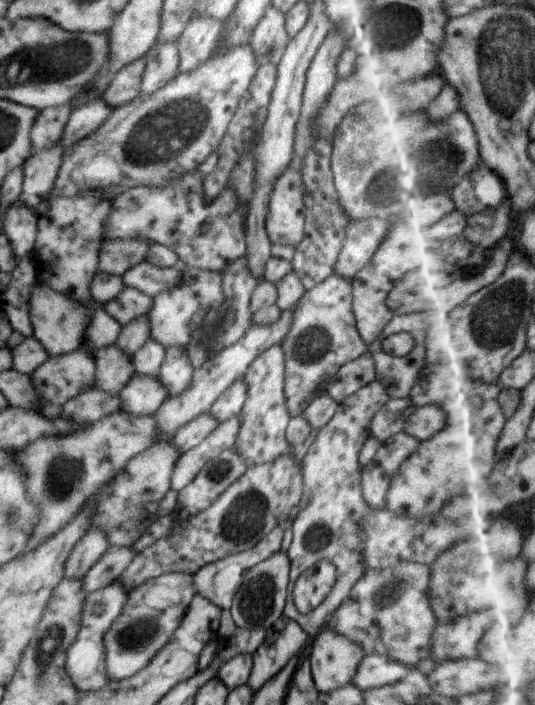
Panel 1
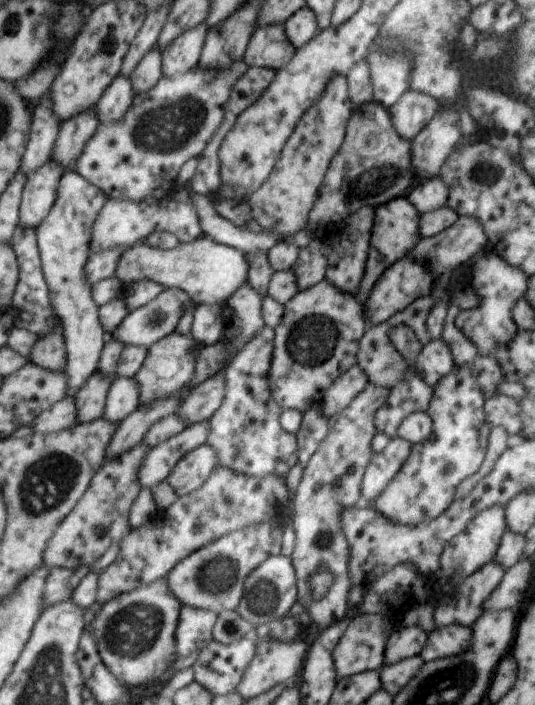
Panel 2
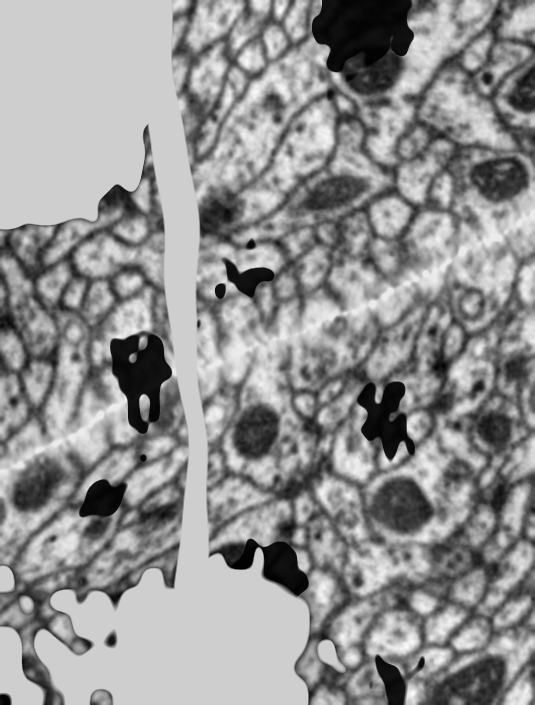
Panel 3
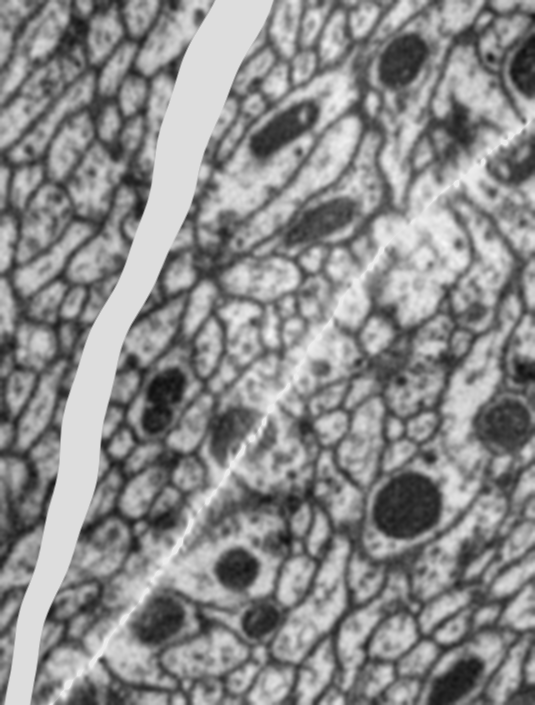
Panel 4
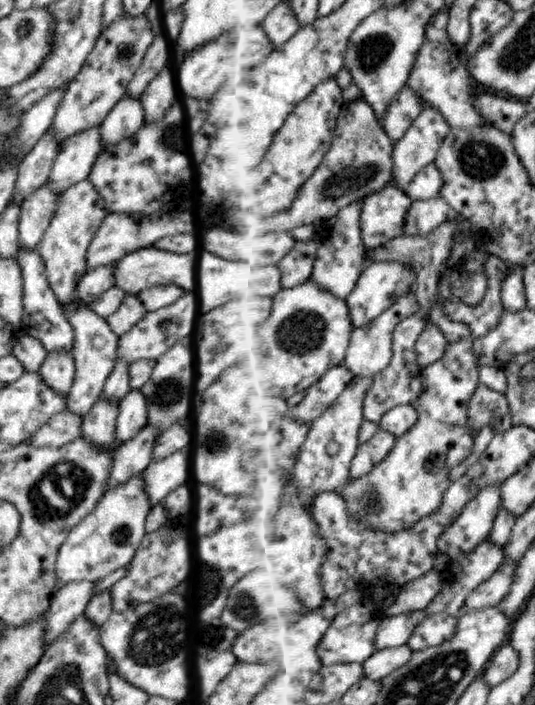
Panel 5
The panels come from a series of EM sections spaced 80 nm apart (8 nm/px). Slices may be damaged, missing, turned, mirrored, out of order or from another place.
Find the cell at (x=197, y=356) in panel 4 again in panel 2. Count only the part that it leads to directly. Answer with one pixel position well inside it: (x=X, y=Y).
(x=208, y=326)

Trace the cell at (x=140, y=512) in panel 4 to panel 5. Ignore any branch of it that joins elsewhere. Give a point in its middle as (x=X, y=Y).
(x=161, y=477)

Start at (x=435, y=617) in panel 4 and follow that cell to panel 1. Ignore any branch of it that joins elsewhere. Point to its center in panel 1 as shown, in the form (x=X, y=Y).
(x=377, y=670)

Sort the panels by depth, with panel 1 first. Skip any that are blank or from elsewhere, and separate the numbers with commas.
1, 2, 5, 3, 4

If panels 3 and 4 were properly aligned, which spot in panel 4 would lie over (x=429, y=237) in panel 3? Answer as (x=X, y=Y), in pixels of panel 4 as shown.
(x=442, y=242)

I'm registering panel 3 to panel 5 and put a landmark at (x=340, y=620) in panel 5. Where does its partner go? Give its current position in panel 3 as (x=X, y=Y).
(x=379, y=619)

